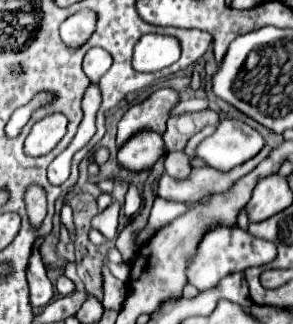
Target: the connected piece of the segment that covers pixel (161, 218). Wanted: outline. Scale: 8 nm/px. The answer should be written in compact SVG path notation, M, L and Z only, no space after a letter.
M156 198L152 212L150 212L150 220L148 226L139 232L136 237L136 245L143 246L144 242L148 240L148 236L152 236L162 224L166 226L168 222L172 222L172 218L178 218L180 214L185 214L188 211L188 206L180 202L166 202L164 198Z

